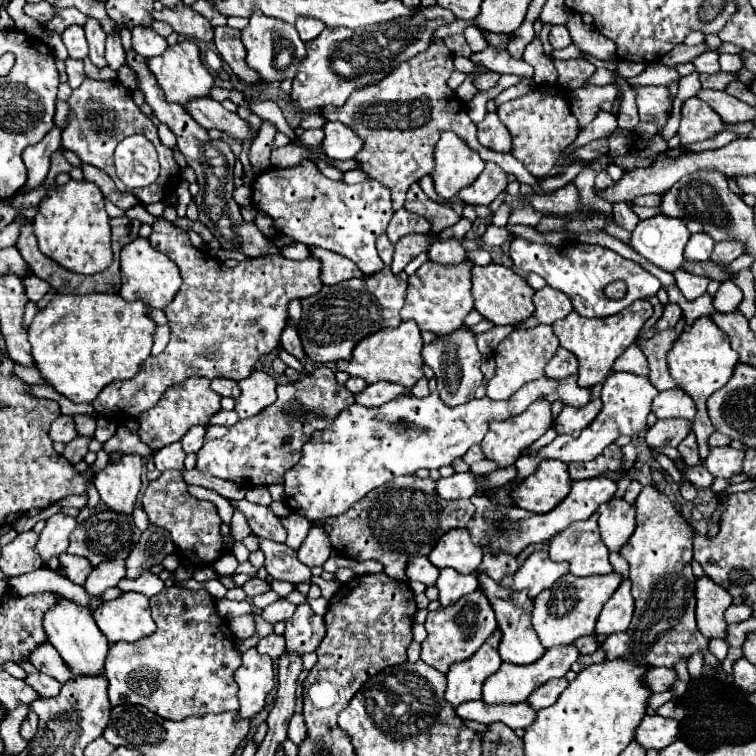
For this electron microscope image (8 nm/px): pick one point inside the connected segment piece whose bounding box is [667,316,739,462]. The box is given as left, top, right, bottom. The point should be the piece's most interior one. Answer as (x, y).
(701, 361)

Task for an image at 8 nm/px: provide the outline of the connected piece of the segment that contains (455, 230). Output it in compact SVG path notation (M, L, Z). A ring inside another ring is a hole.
M461 218L455 226L443 230L441 236L439 236L439 240L447 240L447 238L463 238L463 236L471 230L471 226L473 226L473 224L471 224L467 218Z

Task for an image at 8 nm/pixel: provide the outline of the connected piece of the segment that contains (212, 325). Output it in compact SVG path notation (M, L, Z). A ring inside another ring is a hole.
M159 220L153 224L153 232L149 236L149 242L153 248L169 256L181 270L183 286L175 300L167 306L165 314L169 318L171 328L171 342L159 356L149 356L137 374L131 380L115 380L103 388L101 404L97 406L99 416L109 418L139 418L141 412L153 408L161 394L171 386L177 384L189 376L205 376L209 380L213 378L231 378L231 380L243 380L251 374L255 362L259 356L271 352L277 348L281 340L281 332L287 322L287 306L293 298L307 298L317 294L323 288L323 282L319 280L319 260L305 258L301 262L287 260L279 254L269 254L263 258L251 258L247 262L239 262L235 268L227 268L219 258L195 248L189 242L189 236L185 230L177 228L173 222Z

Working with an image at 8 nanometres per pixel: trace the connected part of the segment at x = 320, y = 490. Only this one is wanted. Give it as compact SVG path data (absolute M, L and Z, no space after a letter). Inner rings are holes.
M571 376L567 380L551 382L549 378L539 378L535 382L525 384L509 402L493 402L487 398L481 400L469 400L467 404L461 404L459 408L447 408L439 396L437 396L437 381L429 380L430 393L427 398L415 398L415 396L401 396L395 400L389 400L383 406L377 408L365 408L359 404L351 404L339 416L331 422L331 428L317 430L307 444L303 446L301 460L285 472L285 502L291 508L291 512L301 514L309 522L319 522L331 516L339 516L345 510L349 510L355 502L359 502L367 492L371 492L377 486L383 486L385 482L397 478L397 476L409 476L415 474L419 468L441 468L453 464L457 458L461 458L471 446L479 444L483 436L487 434L491 420L507 420L519 412L523 412L531 402L535 402L539 396L545 396L549 402L561 400L569 406L585 406L591 400L591 390L581 388L577 384L577 376Z

